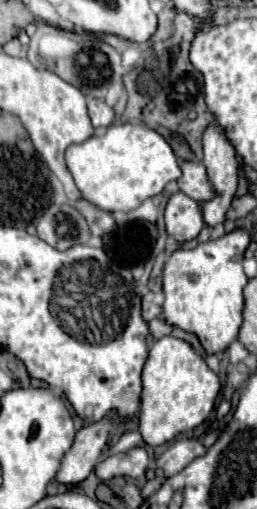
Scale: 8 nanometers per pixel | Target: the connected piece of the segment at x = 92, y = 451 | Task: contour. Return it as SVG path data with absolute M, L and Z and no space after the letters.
M110 413L108 417L100 421L82 425L82 429L76 433L72 449L62 459L60 471L56 473L56 481L64 485L72 485L72 483L76 485L92 473L96 461L100 459L104 445L108 443L108 435L114 427L112 415L114 413Z

